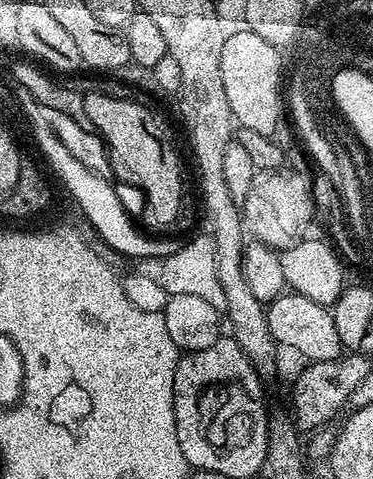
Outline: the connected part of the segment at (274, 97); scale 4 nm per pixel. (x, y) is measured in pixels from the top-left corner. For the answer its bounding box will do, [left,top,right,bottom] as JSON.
[223,29,283,136]

